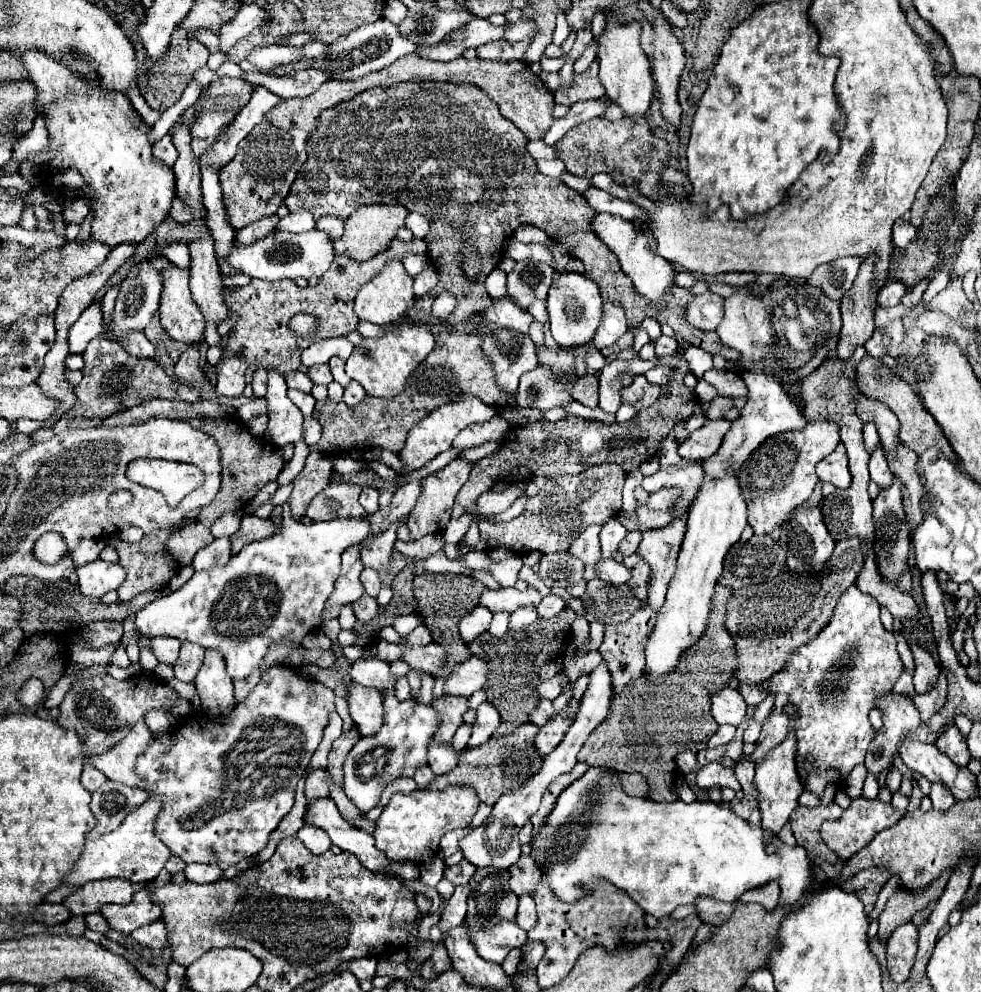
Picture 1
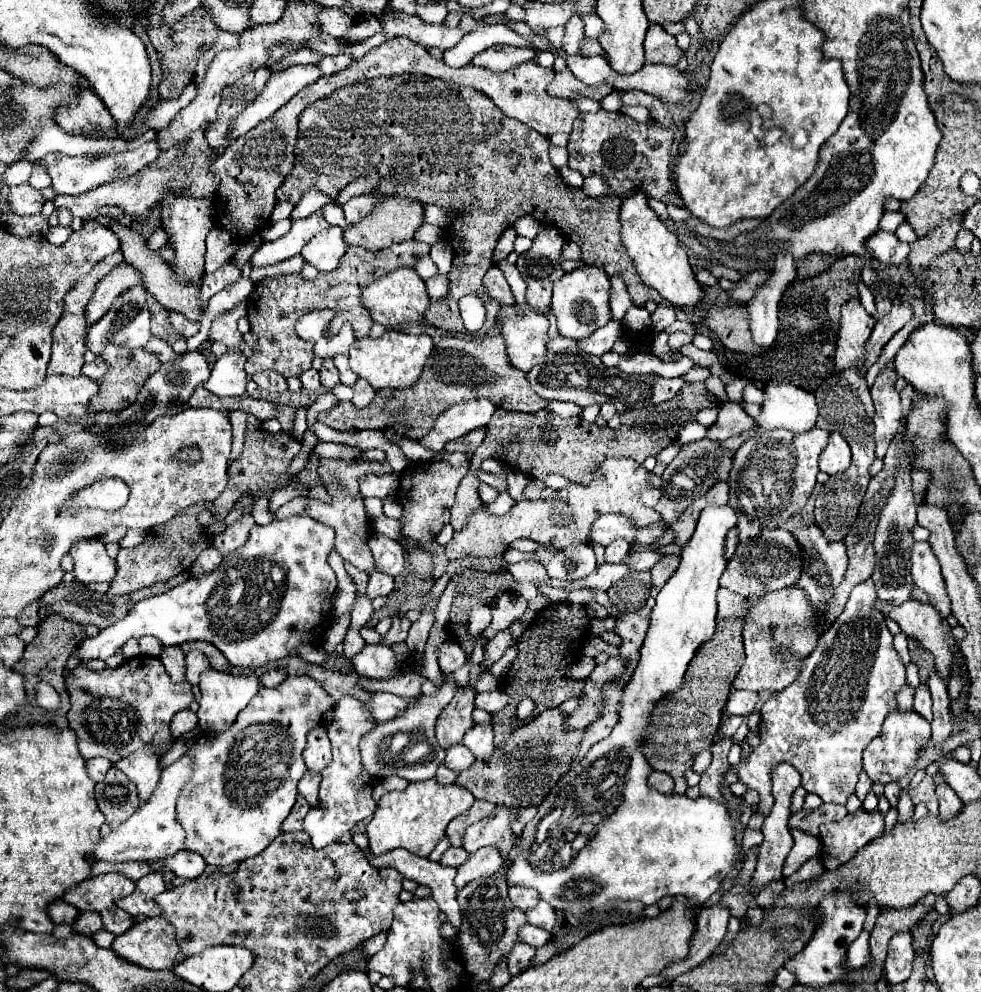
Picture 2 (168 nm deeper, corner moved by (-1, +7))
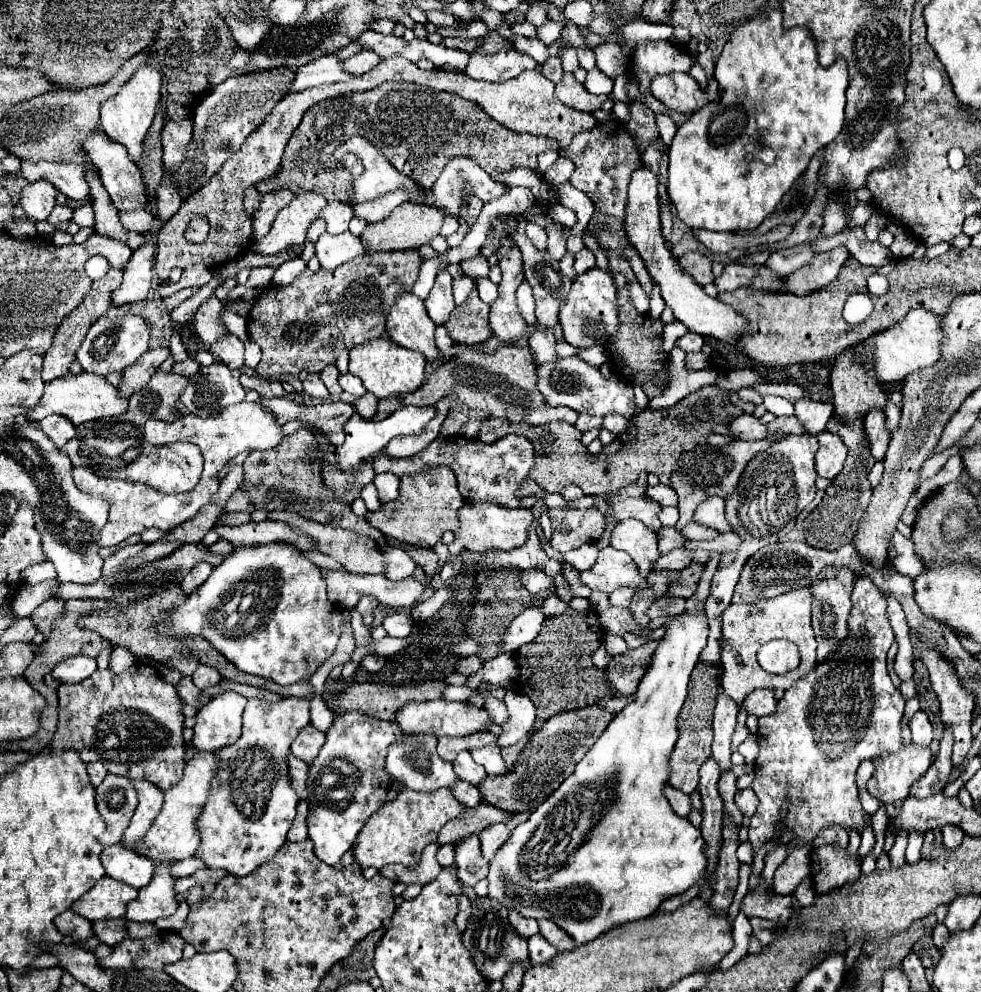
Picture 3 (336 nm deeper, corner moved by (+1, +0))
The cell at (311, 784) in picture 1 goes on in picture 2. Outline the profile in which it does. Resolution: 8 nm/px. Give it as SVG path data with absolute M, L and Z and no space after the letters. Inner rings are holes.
M320 724L312 732L308 732L308 742L304 748L304 762L308 770L322 772L332 760L330 752L330 740L326 736L326 728Z

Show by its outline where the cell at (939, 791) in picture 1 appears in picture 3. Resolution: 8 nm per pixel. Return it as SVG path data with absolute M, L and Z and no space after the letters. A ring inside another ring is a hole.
M944 825L942 827L942 841L948 849L958 847L958 841L962 841L962 837L964 837L964 831L960 827L956 827L956 825Z

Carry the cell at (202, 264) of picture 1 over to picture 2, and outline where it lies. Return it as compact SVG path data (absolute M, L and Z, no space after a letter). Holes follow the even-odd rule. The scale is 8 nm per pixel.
M242 302L226 312L224 316L216 318L210 328L210 340L212 342L222 342L228 348L240 350L242 348L242 334L238 332L238 320L247 315L247 303Z

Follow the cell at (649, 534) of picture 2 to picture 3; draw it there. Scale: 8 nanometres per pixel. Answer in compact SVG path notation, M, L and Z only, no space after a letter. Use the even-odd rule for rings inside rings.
M660 527L660 531L656 535L658 535L660 553L668 553L676 547L682 547L682 543L684 543L684 537L674 527Z

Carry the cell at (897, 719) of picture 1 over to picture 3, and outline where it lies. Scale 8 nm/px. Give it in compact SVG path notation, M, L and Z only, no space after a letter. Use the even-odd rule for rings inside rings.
M914 743L902 745L898 753L882 753L872 759L876 773L868 781L868 793L884 805L902 801L910 795L910 787L928 771L932 749Z

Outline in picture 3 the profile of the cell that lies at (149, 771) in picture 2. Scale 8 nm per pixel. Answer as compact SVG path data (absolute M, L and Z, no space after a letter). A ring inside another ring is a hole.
M134 779L132 781L136 793L138 793L138 807L134 811L134 817L130 821L130 827L124 831L124 845L134 849L142 839L144 833L148 831L150 823L158 815L162 807L162 789L158 789L152 781L146 779Z

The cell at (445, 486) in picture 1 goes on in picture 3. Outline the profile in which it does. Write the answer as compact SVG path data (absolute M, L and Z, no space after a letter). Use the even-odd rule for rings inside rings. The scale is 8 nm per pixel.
M434 467L428 471L418 471L416 475L404 475L400 479L400 495L396 501L384 503L380 511L368 513L368 523L380 529L384 535L410 543L416 547L434 547L440 543L444 531L454 531L458 527L458 509L464 505L464 499L458 491L458 483L450 467Z

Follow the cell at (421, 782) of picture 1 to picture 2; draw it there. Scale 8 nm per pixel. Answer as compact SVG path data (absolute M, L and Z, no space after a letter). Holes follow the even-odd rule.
M442 764L442 766L438 768L438 772L436 772L436 780L438 780L440 784L454 784L454 782L456 782L456 776L458 776L458 772L446 768L444 764Z

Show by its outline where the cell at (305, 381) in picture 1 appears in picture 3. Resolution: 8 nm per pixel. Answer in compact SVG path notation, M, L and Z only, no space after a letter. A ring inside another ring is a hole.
M308 373L308 377L302 381L304 385L304 393L308 393L314 399L328 399L330 393L326 389L326 385L320 381L318 373Z

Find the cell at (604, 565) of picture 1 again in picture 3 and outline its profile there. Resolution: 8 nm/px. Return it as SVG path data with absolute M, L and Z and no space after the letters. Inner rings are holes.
M674 549L666 555L660 555L654 563L652 569L654 571L682 571L682 567L686 567L686 563L692 563L692 551L688 549Z

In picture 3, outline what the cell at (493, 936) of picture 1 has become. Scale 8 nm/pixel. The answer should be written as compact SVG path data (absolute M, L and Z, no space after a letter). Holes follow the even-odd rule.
M540 933L528 937L528 949L530 949L530 963L532 965L548 963L558 953L558 949L554 945L550 945Z

